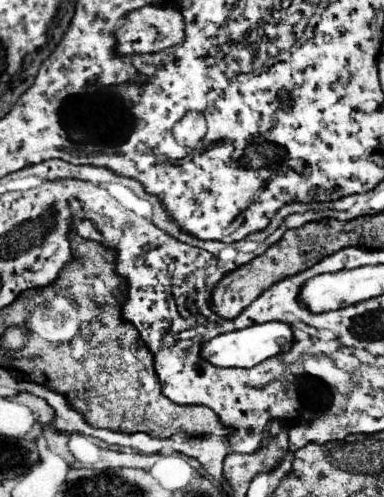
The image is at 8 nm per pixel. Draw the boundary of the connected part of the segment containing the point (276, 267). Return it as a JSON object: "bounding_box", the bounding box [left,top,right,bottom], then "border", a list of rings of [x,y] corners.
{"bounding_box":[209,218,361,320],"border":[[[327,218],[327,220],[321,220],[321,222],[307,222],[301,228],[291,228],[283,234],[283,238],[277,244],[269,246],[265,254],[261,254],[255,260],[239,266],[237,270],[233,270],[229,274],[229,284],[225,286],[225,290],[221,294],[221,304],[213,304],[209,300],[209,306],[217,316],[221,316],[225,320],[237,318],[257,296],[261,296],[265,290],[269,290],[275,282],[311,268],[321,258],[337,252],[341,248],[359,246],[361,244],[359,238],[361,236],[351,230],[349,222],[339,222],[335,218]]]}

